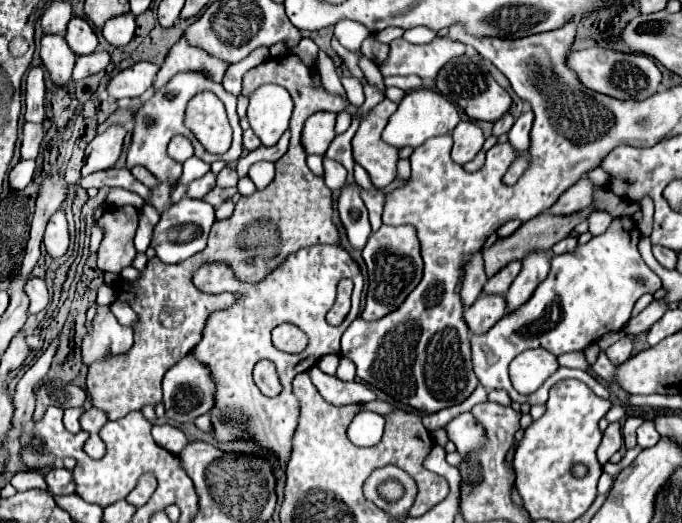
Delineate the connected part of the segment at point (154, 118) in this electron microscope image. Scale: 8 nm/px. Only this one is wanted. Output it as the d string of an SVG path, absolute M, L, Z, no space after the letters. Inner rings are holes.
M183 72L183 74L173 76L161 90L157 90L157 92L141 106L141 110L135 114L133 140L131 140L131 146L129 146L129 150L127 150L127 168L141 164L141 166L145 166L151 174L155 174L155 176L159 178L161 186L153 190L151 200L147 200L149 204L153 204L159 212L163 212L165 206L167 206L167 202L169 202L171 188L177 184L177 180L179 180L179 176L181 176L181 164L175 162L173 158L169 158L169 154L167 154L167 144L169 144L169 140L171 140L173 136L177 136L177 134L183 134L183 136L187 136L187 138L193 142L195 156L201 158L203 162L209 162L209 164L211 164L211 162L215 162L215 160L223 160L223 162L229 164L229 162L239 160L239 156L241 156L241 152L243 152L243 144L241 144L243 130L241 130L241 126L239 126L239 116L237 116L236 106L236 96L227 94L221 84L211 82L209 78L205 78L205 76L199 74L199 72ZM205 90L213 92L213 94L225 104L225 110L227 110L227 116L229 116L229 124L231 124L231 128L233 128L233 144L231 144L229 152L223 154L223 156L209 154L209 152L199 144L199 140L195 138L195 134L185 126L185 108L187 108L189 100L191 100L195 94L205 92Z

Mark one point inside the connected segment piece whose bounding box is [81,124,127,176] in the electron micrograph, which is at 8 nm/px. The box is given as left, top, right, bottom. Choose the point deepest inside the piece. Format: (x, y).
(103, 151)

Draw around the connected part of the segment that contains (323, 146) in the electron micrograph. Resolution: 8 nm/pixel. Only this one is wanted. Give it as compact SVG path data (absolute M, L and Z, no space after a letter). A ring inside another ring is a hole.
M315 112L305 120L303 148L307 154L325 154L331 140L335 138L335 114Z

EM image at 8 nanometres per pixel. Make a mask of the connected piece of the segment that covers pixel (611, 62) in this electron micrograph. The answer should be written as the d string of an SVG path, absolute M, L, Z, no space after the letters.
M587 48L581 52L571 52L567 56L567 66L577 74L581 84L593 92L617 98L617 100L645 100L659 90L661 72L649 56L633 52L617 52L609 48Z

